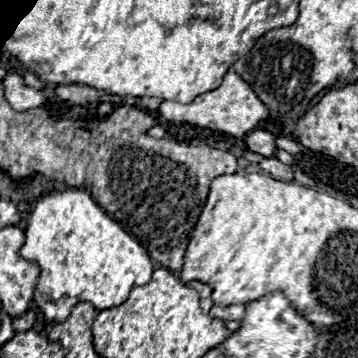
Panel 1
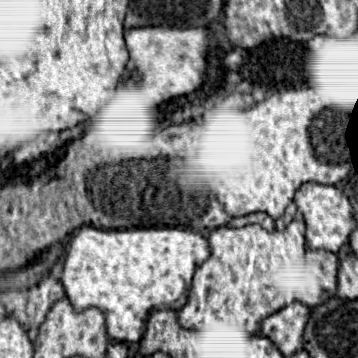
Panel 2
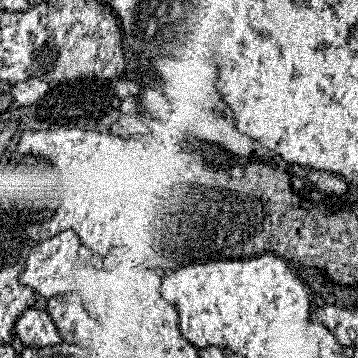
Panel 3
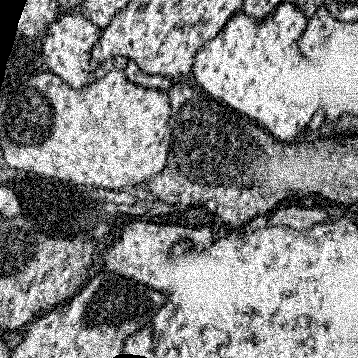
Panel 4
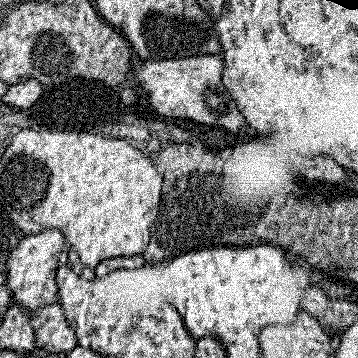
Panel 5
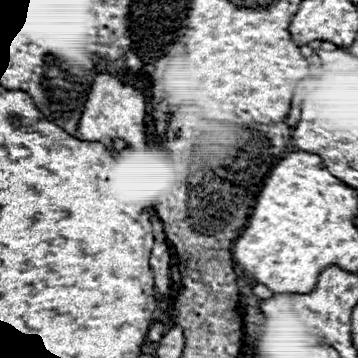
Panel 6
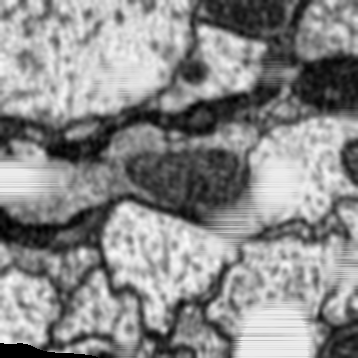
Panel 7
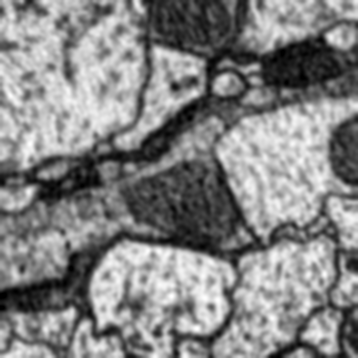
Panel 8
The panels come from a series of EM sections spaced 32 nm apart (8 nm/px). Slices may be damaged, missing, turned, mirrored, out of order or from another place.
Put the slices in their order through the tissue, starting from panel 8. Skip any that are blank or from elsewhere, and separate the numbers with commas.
8, 1, 3, 7, 2, 6, 4, 5

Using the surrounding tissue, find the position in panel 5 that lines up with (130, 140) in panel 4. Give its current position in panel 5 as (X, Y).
(123, 202)

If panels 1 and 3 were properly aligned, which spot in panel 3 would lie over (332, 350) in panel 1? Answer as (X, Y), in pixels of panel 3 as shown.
(13, 254)

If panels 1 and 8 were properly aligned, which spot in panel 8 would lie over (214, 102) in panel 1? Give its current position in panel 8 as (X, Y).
(157, 91)

